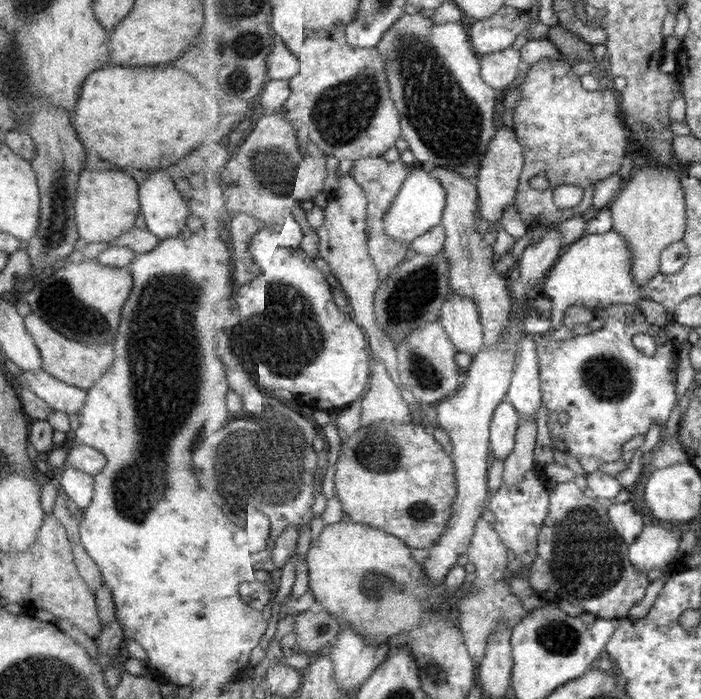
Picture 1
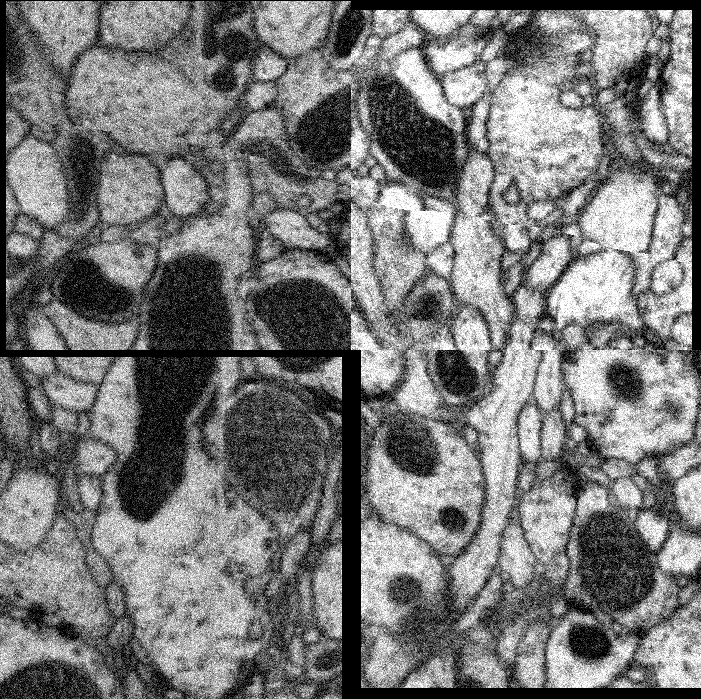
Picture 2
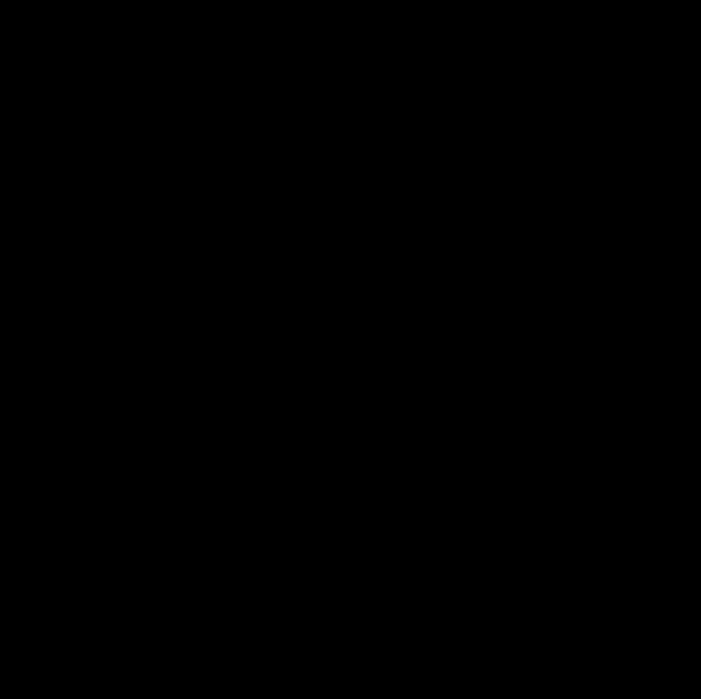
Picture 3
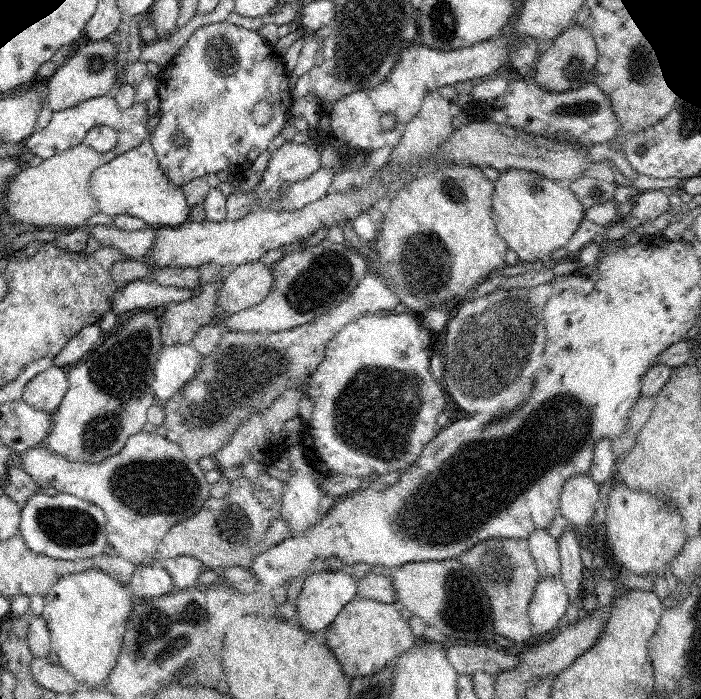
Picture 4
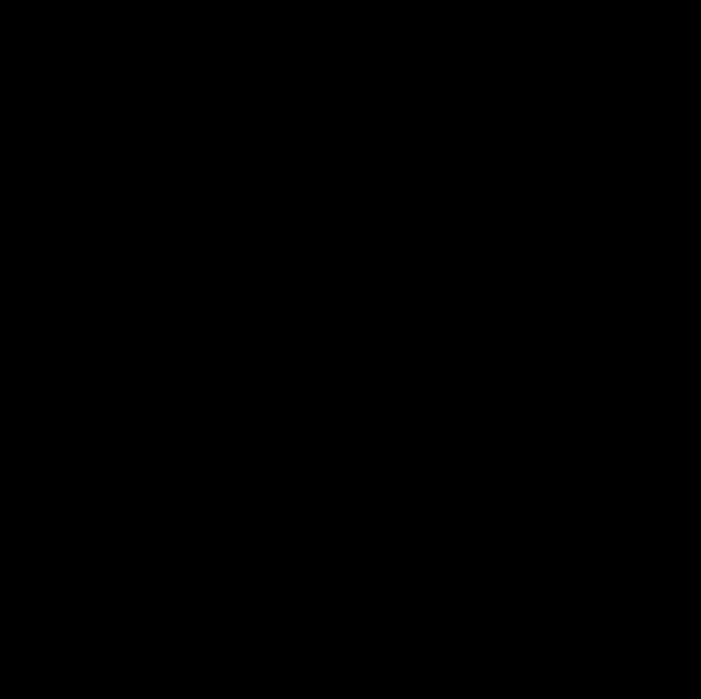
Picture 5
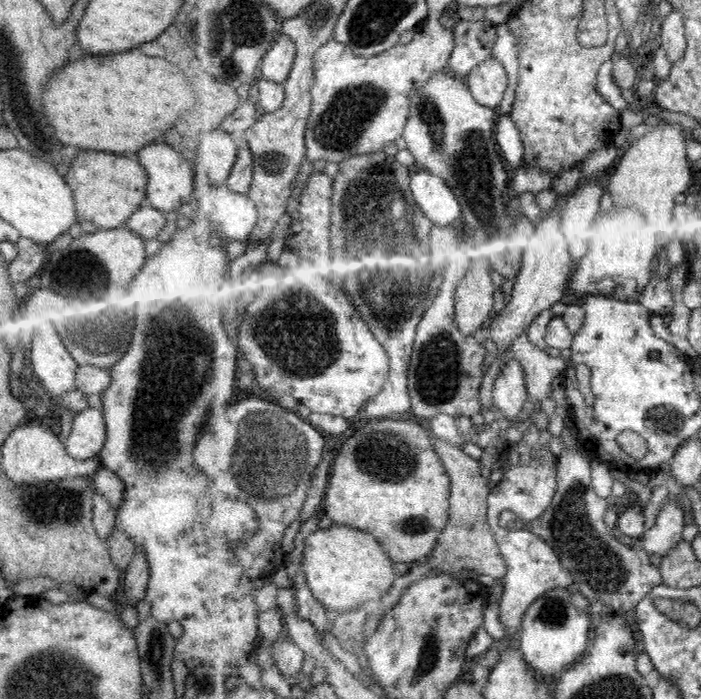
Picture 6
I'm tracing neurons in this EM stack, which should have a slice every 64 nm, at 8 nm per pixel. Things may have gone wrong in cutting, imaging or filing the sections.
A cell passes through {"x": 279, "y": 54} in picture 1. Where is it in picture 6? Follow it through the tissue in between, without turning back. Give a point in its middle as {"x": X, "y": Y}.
{"x": 278, "y": 64}

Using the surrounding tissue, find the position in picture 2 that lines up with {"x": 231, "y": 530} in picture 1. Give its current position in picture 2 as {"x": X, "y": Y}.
{"x": 241, "y": 510}

